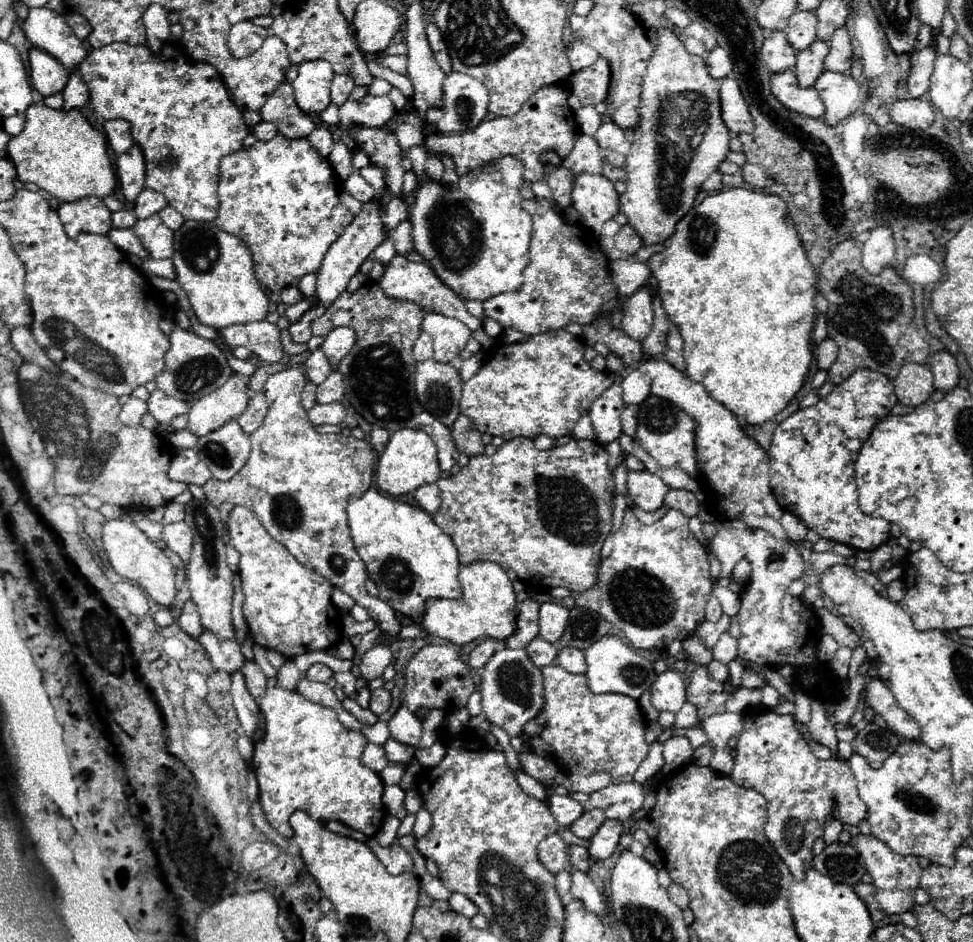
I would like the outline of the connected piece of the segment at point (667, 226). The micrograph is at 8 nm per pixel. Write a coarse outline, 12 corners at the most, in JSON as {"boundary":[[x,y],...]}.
{"boundary":[[656,29],[620,211],[666,241],[728,161],[720,81]]}

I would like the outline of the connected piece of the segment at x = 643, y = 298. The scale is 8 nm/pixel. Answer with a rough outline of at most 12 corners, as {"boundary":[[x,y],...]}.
{"boundary":[[648,283],[626,299],[620,329],[642,341],[654,323]]}

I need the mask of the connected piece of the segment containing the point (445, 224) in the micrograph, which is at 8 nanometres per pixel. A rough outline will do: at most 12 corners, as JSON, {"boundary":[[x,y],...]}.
{"boundary":[[516,155],[416,187],[414,251],[462,299],[520,289]]}

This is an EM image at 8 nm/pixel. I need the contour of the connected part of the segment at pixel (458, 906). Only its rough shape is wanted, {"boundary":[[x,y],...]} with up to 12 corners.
{"boundary":[[454,893],[450,905],[470,919],[480,913],[468,897]]}

